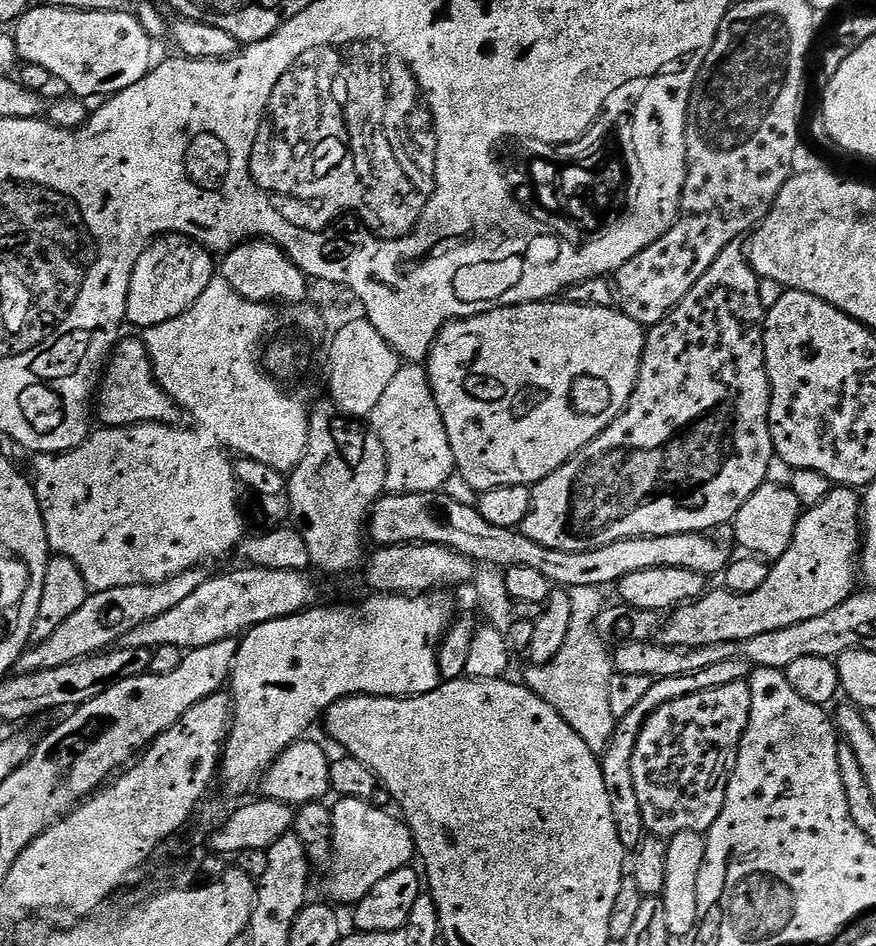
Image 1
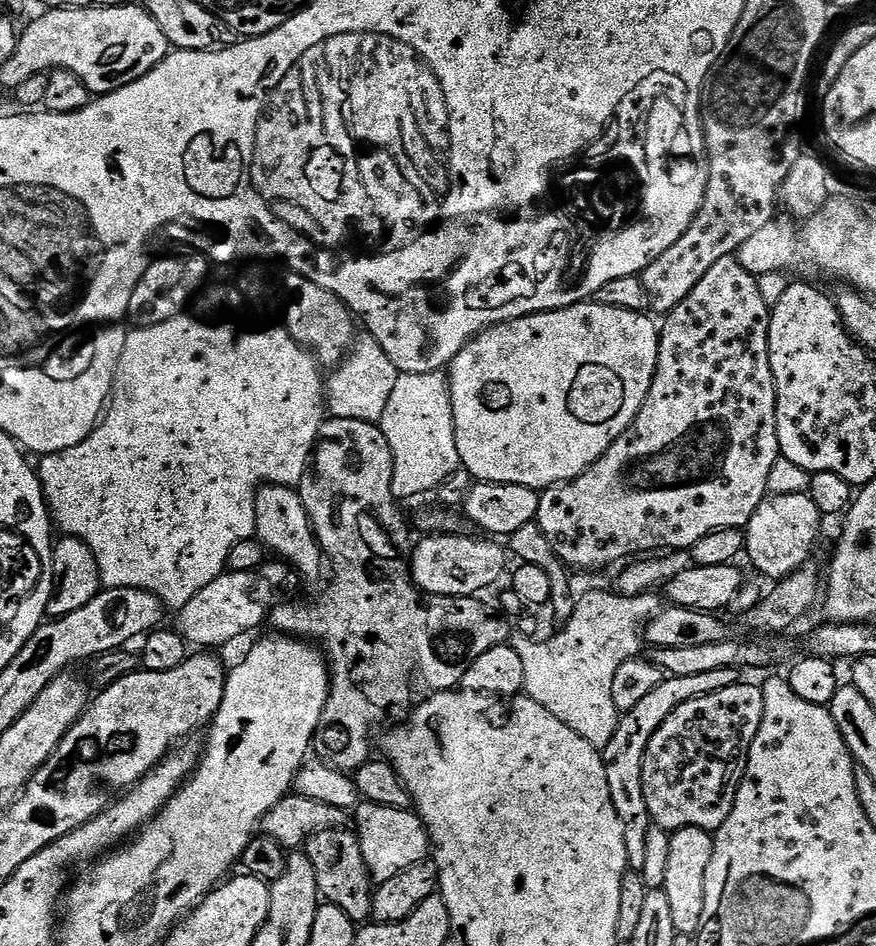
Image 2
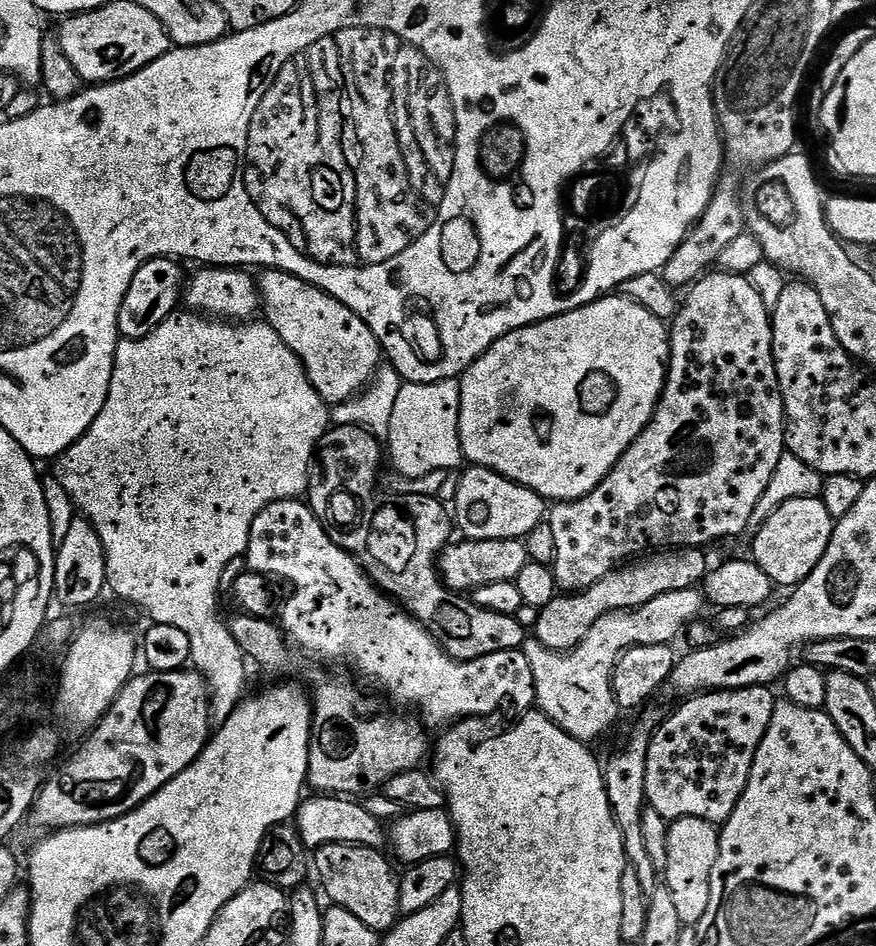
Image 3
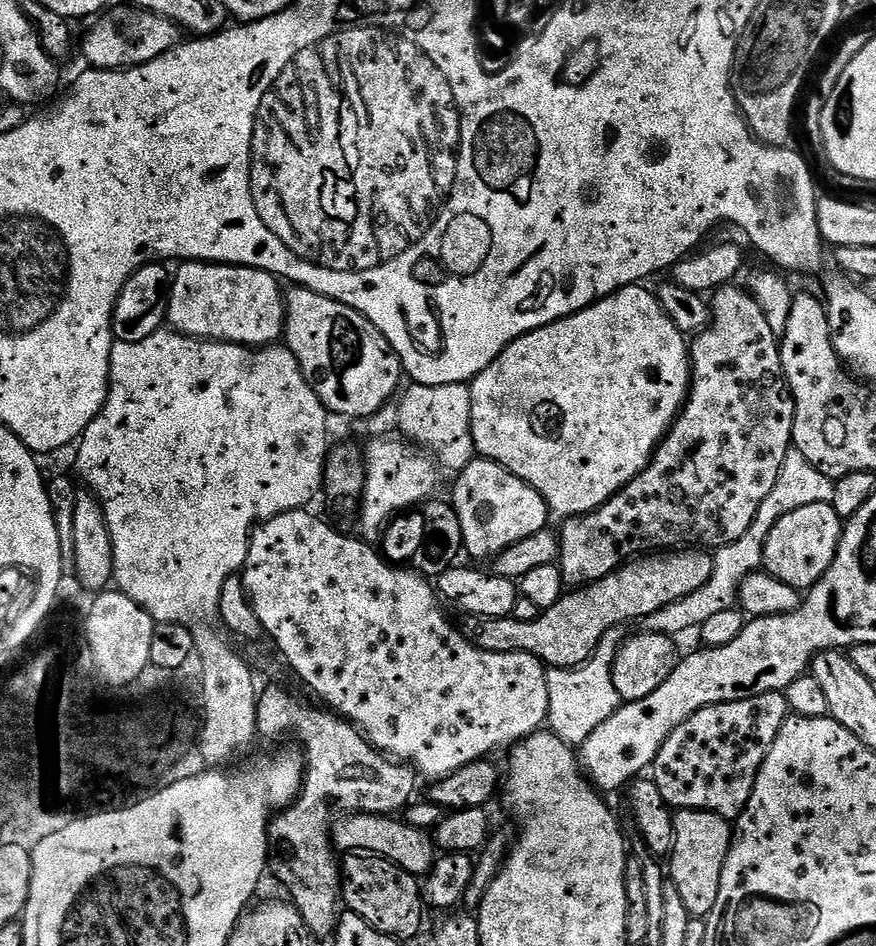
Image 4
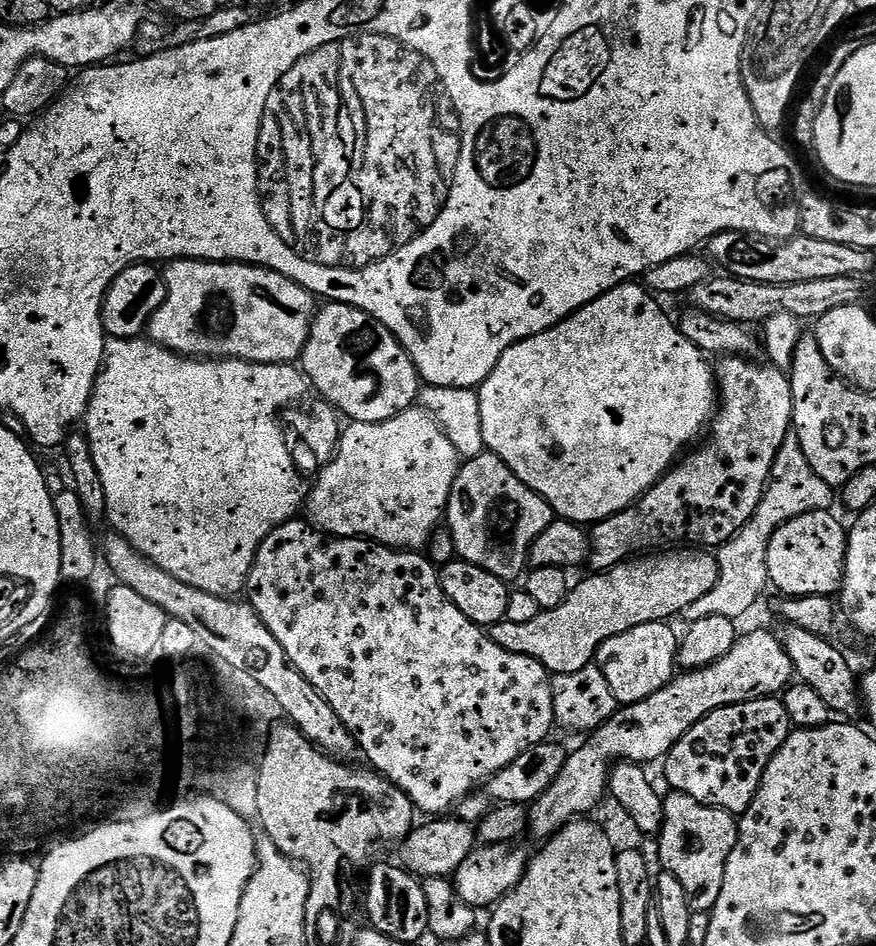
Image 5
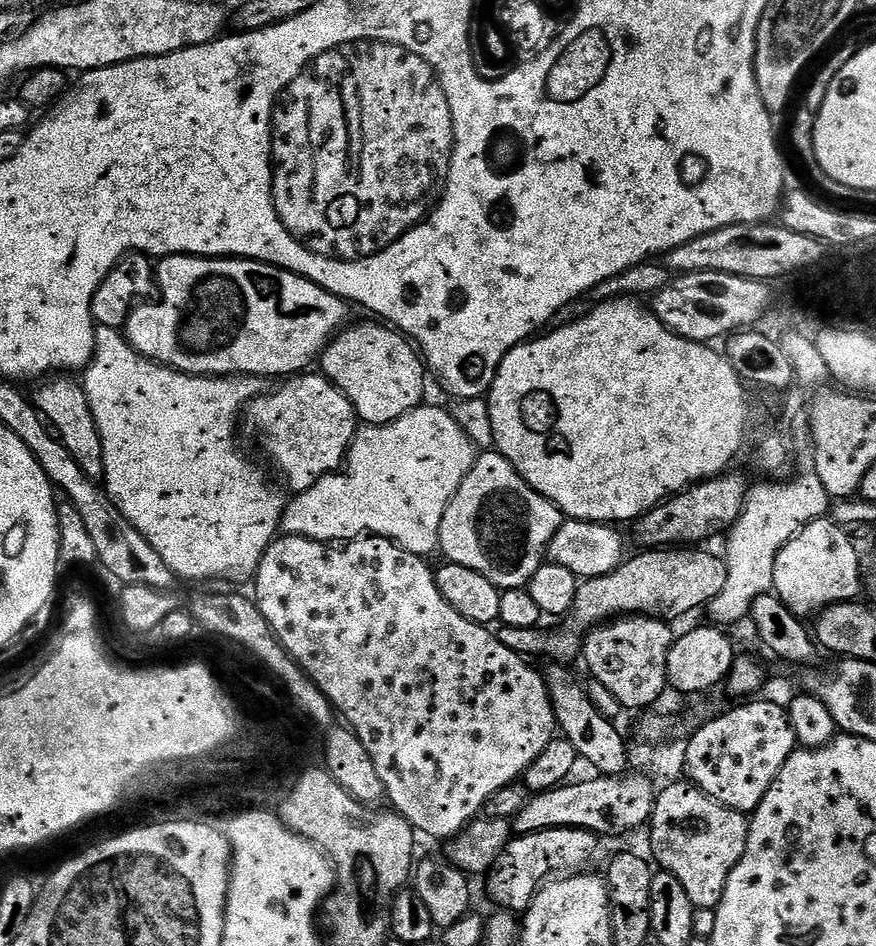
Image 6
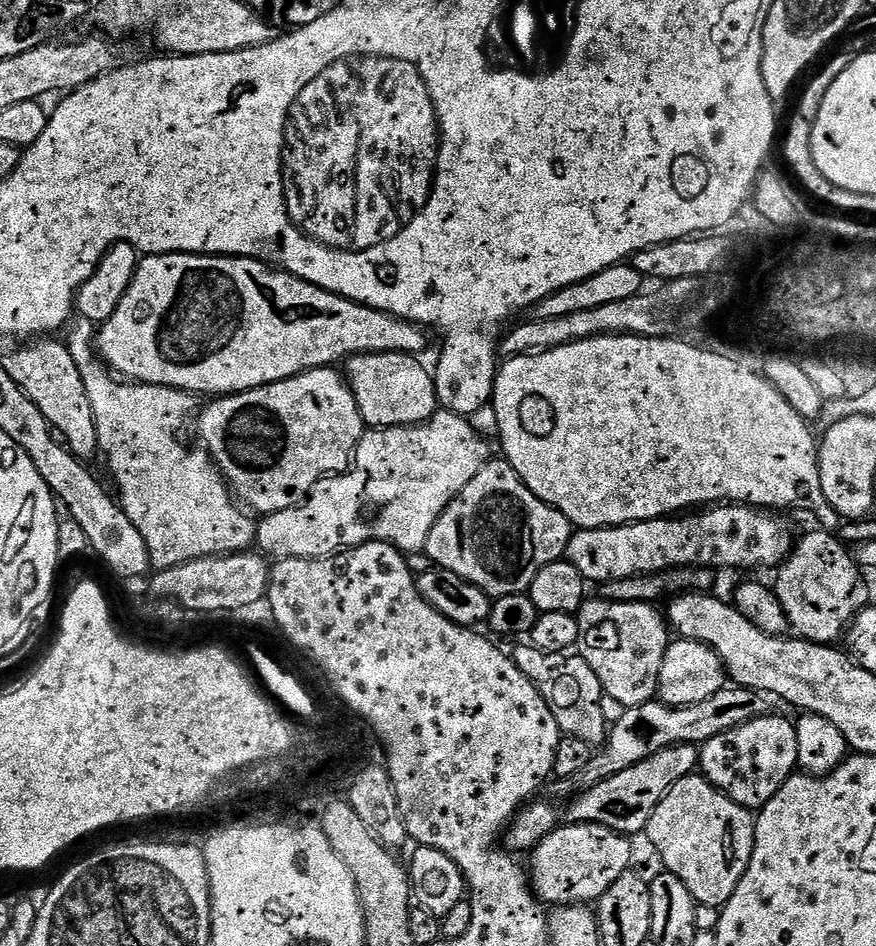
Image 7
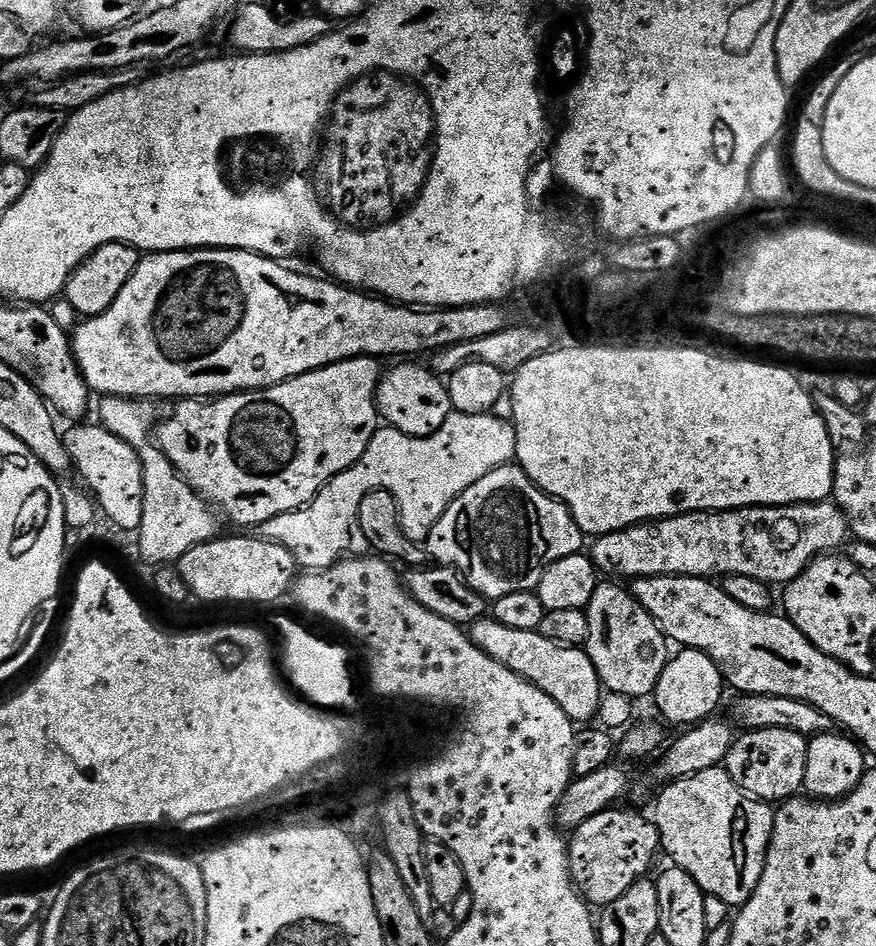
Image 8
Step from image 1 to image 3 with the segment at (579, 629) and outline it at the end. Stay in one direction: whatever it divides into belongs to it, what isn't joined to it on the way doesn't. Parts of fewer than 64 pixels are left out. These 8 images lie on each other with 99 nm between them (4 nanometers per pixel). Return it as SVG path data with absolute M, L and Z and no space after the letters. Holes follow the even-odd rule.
M696 588L674 590L670 594L650 598L650 602L640 608L626 608L598 618L579 646L569 652L555 652L542 646L535 638L525 639L522 651L534 674L535 707L575 740L593 742L615 722L618 715L612 675L624 649L639 644L671 645L672 639L679 632L681 635L703 613L700 612L703 608L706 608L705 597Z

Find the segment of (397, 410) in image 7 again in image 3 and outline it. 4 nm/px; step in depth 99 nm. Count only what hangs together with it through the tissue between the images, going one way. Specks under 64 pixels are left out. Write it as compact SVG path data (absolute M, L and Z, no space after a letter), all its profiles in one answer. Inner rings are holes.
M277 268L263 269L258 276L258 287L263 319L294 350L309 382L325 404L345 403L367 389L382 364L382 349L370 326L354 310L321 288Z

